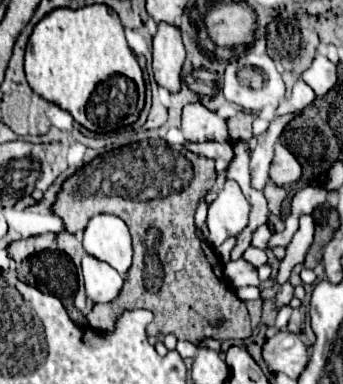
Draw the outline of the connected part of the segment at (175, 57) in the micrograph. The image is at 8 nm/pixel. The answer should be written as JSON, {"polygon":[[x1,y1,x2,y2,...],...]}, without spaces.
{"polygon":[[166,22,158,24,158,32,152,38,152,56,154,56,152,68,156,82,170,92,178,92,182,84,180,72,186,52,180,30,176,26]]}

